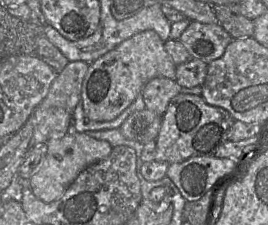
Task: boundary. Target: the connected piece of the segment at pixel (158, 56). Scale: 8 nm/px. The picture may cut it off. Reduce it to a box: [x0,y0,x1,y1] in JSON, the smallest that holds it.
[81,30,175,121]

